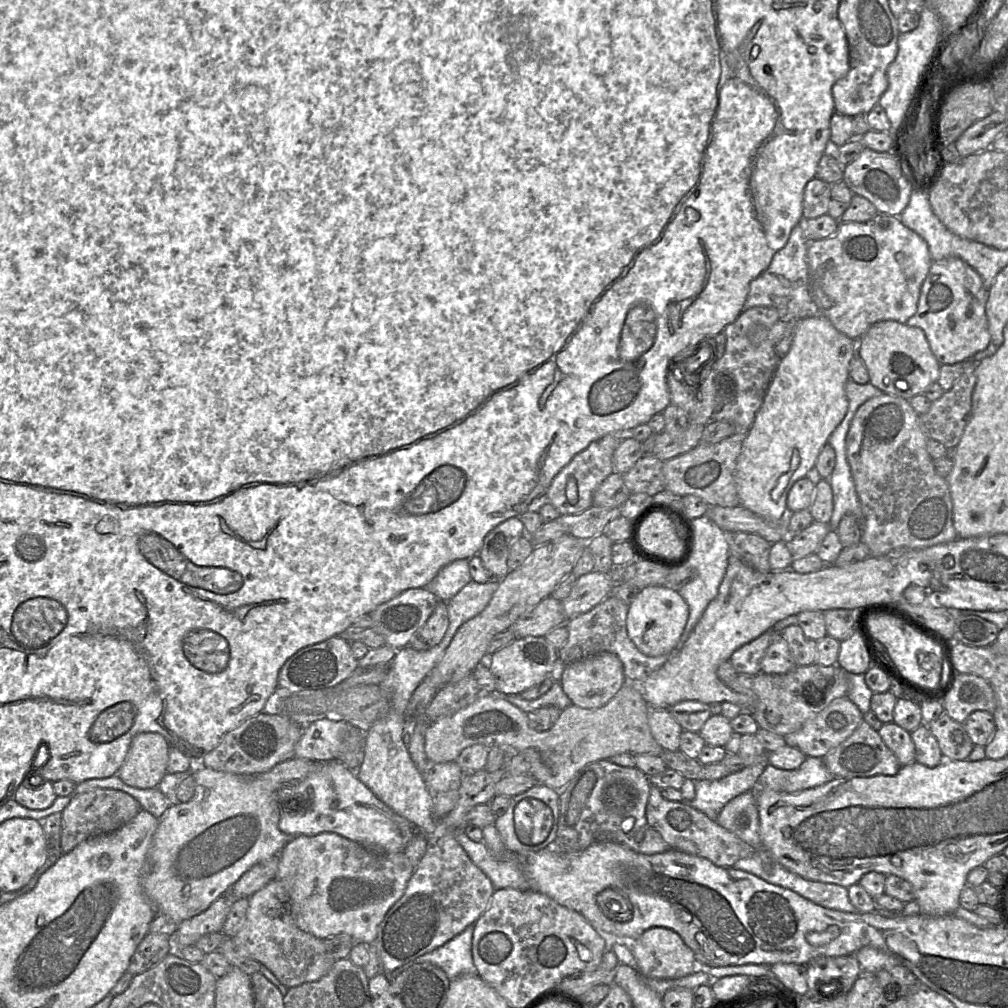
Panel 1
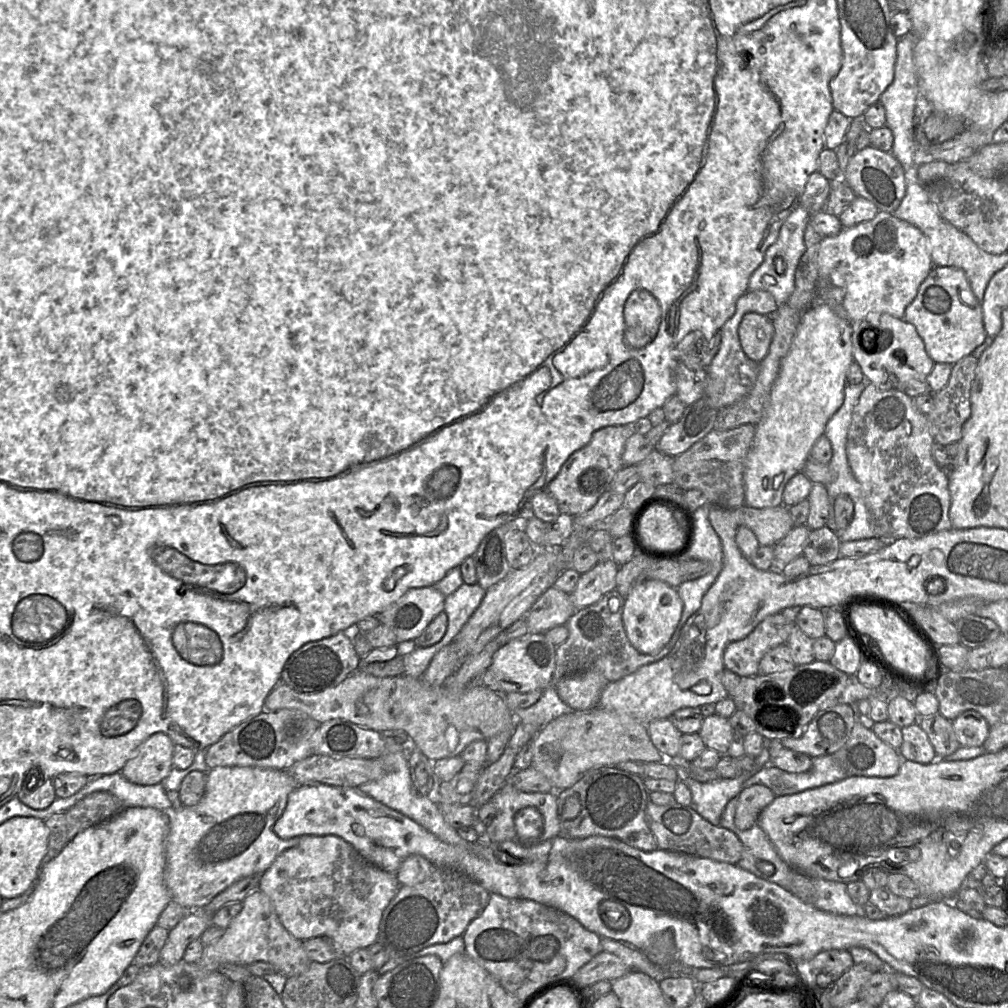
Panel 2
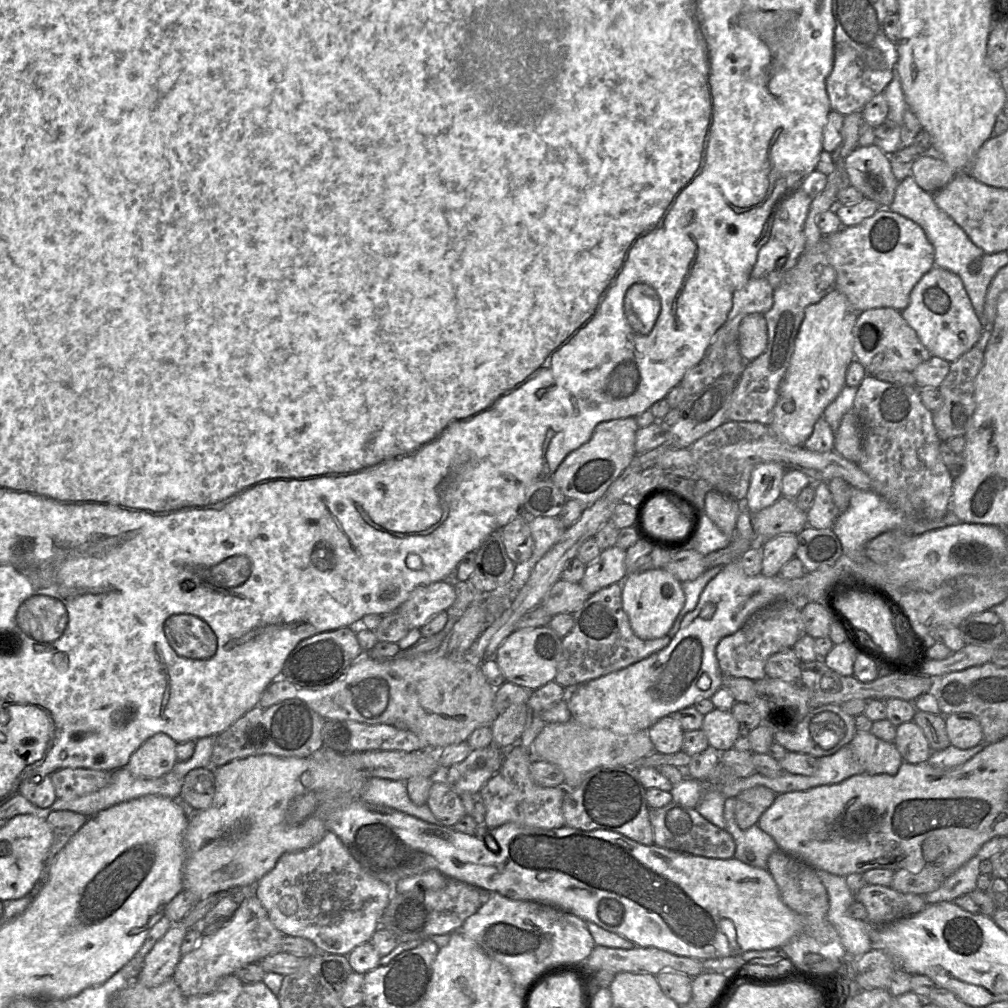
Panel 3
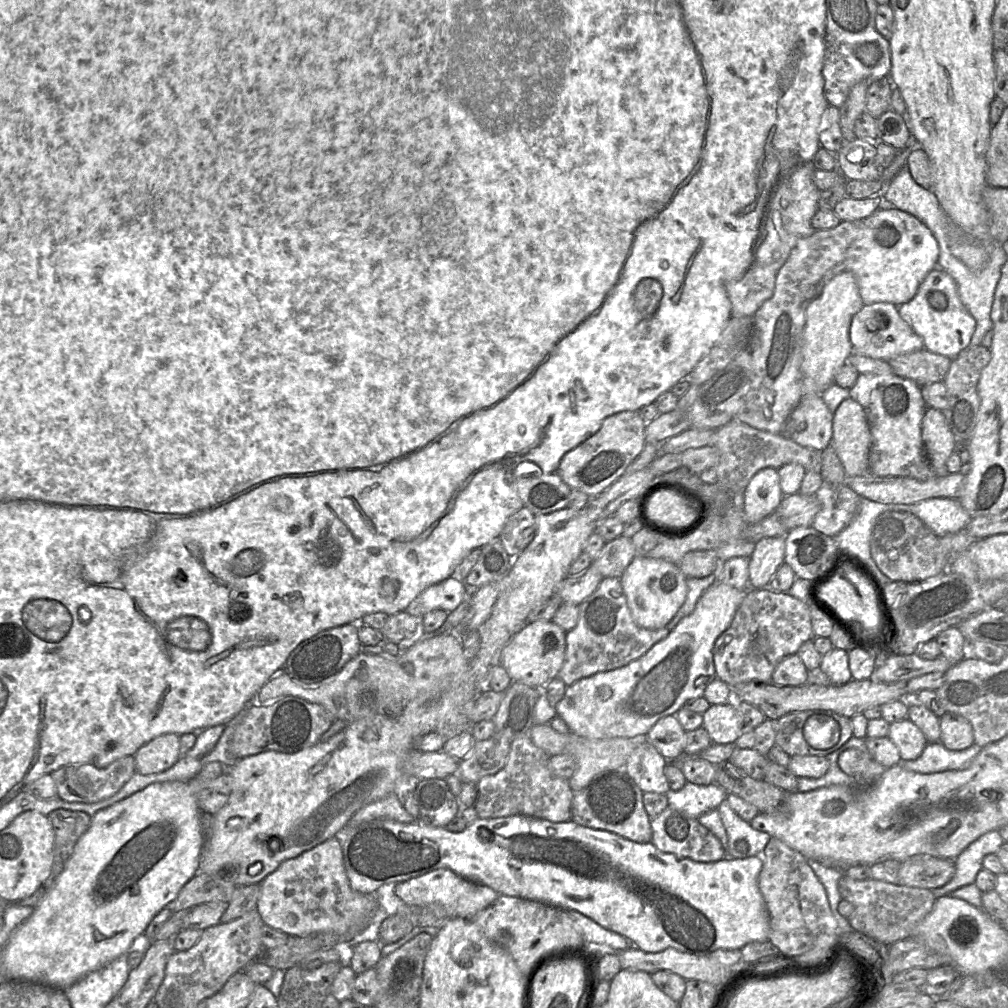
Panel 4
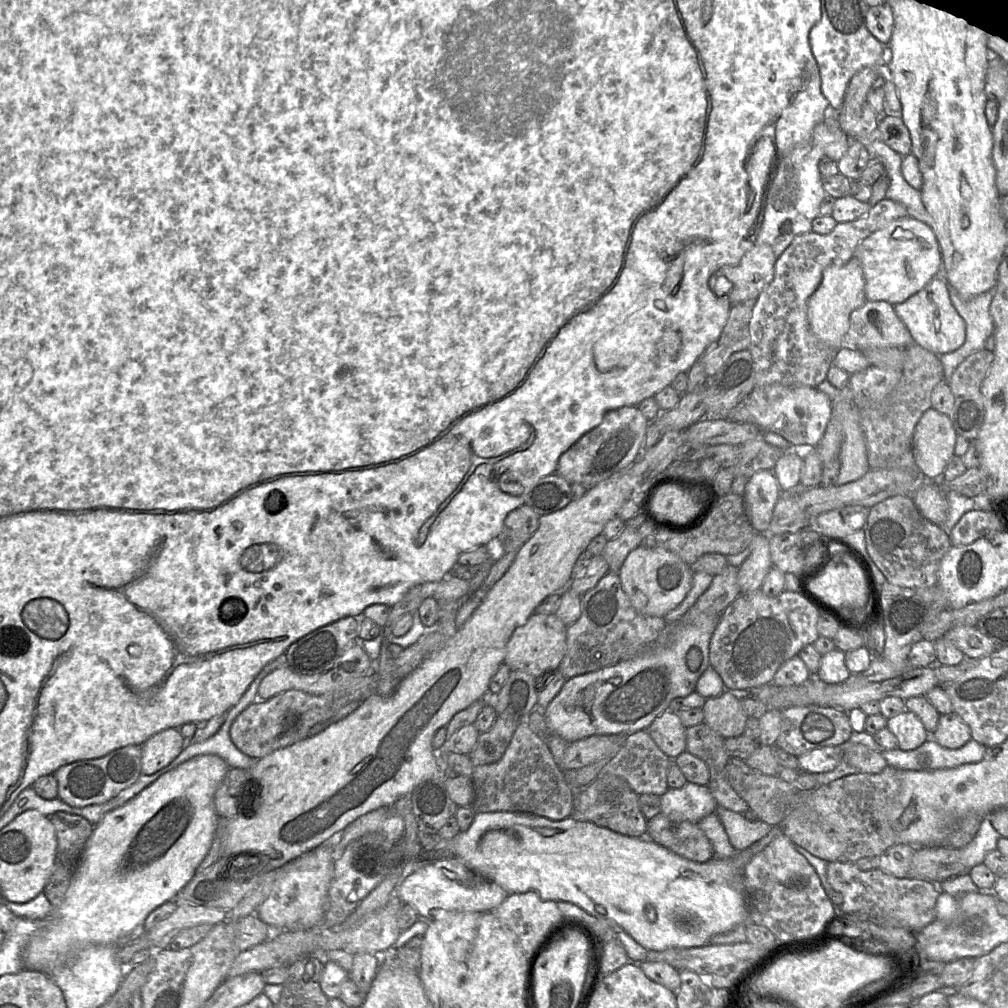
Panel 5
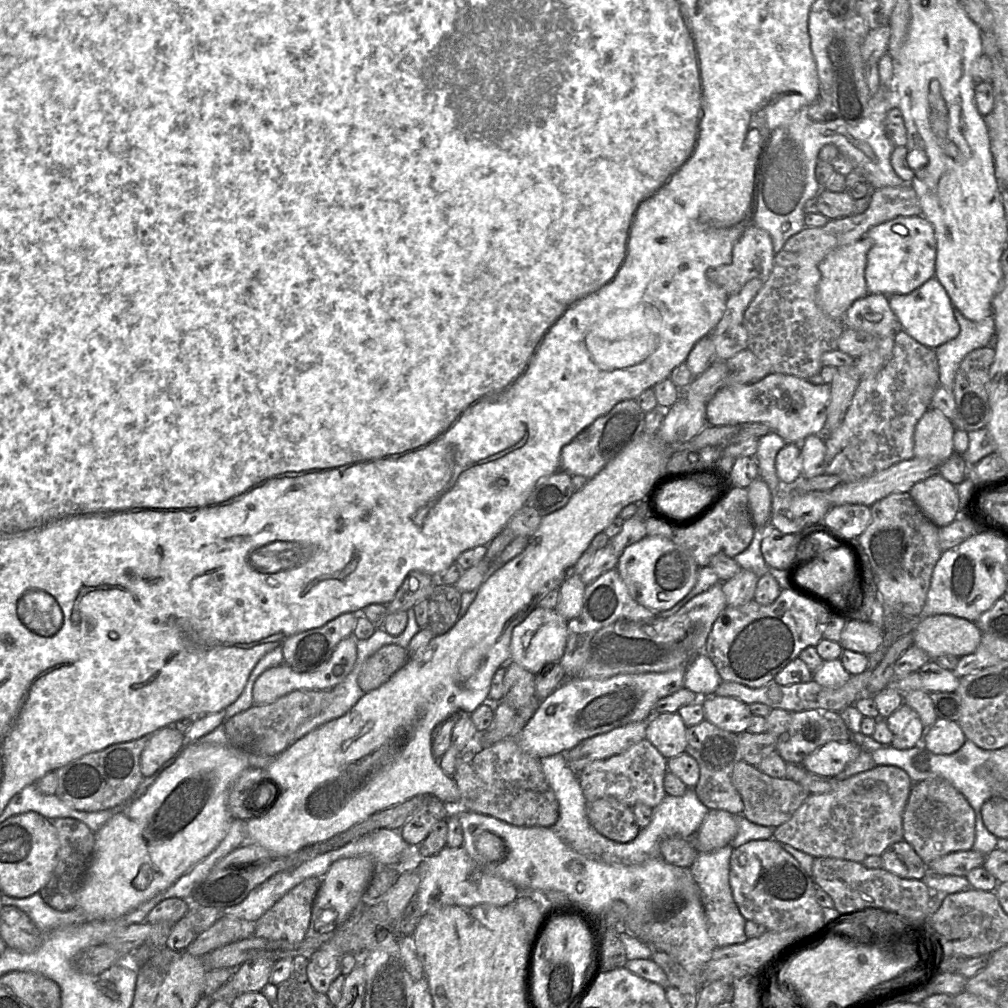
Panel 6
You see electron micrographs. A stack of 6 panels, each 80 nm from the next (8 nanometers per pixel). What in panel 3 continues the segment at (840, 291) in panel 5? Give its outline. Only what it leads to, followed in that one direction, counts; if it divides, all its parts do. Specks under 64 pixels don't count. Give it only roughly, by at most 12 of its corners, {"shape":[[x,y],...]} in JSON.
{"shape":[[838,289],[805,309],[770,430],[803,446],[855,360]]}

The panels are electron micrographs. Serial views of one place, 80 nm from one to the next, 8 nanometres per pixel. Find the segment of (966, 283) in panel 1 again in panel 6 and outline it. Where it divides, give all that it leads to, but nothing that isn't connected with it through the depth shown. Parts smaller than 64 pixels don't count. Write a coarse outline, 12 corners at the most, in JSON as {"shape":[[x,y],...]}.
{"shape":[[935,277],[888,298],[902,330],[935,350],[959,335]]}

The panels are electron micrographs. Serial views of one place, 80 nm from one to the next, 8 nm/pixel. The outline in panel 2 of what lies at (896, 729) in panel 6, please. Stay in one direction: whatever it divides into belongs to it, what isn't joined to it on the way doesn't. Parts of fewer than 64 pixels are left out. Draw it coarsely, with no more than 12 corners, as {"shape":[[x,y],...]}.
{"shape":[[917,722],[903,727],[902,760],[929,764],[937,754]]}

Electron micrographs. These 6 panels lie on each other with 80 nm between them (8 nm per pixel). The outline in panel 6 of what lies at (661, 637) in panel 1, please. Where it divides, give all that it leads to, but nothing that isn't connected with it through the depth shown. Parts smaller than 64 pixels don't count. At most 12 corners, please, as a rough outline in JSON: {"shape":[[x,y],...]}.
{"shape":[[647,535],[616,569],[636,602],[671,609],[699,566],[670,539]]}

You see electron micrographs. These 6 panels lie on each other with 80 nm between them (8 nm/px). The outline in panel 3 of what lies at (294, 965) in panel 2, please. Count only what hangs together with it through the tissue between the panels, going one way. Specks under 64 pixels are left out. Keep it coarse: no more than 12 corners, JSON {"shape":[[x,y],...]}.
{"shape":[[257,895],[202,935],[172,978],[209,994],[237,969],[281,952]]}

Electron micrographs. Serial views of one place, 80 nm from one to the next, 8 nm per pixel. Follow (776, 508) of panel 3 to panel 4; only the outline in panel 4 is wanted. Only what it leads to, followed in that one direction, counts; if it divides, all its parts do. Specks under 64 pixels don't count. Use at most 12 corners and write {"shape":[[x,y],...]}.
{"shape":[[784,496],[775,510],[788,531],[808,527],[816,496]]}

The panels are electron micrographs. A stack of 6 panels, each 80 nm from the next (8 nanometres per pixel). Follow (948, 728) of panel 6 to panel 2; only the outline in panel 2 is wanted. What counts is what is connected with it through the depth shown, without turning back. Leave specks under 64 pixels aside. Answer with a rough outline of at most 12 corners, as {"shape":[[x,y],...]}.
{"shape":[[967,710],[951,721],[961,747],[983,746],[986,719]]}

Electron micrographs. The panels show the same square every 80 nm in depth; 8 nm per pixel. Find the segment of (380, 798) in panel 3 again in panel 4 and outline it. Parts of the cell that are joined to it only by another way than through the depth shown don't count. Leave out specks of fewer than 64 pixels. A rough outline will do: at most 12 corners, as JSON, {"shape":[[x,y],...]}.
{"shape":[[396,793],[357,811],[349,825],[375,819],[411,823]]}

